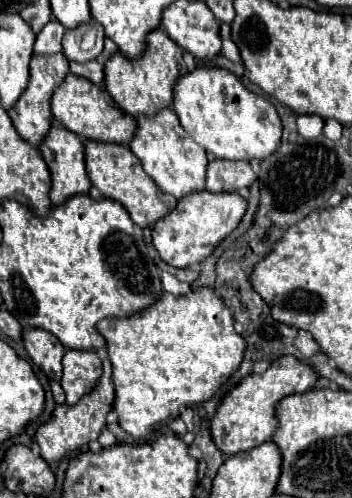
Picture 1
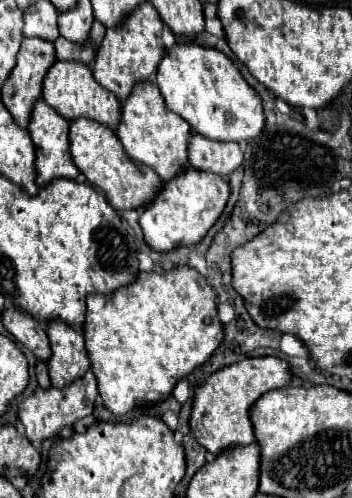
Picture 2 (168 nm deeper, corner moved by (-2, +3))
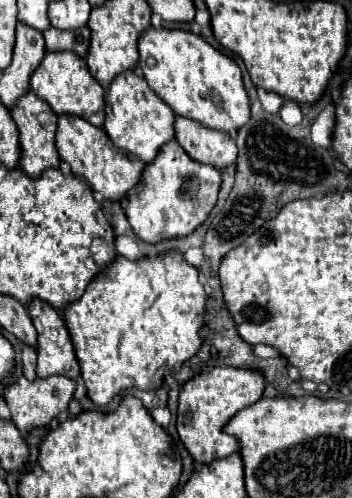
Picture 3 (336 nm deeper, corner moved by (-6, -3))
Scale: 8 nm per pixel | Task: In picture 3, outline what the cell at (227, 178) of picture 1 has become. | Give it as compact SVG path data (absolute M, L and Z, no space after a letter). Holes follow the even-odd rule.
M176 115L174 135L176 135L176 141L184 147L184 151L192 159L214 165L216 169L224 169L232 165L238 155L236 143L228 133L204 127L194 119Z

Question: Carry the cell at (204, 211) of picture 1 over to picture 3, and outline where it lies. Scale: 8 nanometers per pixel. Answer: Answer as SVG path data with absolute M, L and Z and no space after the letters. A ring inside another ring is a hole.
M168 141L156 155L154 161L146 163L138 187L126 195L124 213L134 229L134 233L146 243L158 243L170 237L190 235L198 225L202 225L216 205L220 191L220 171L212 165L198 163L188 157L188 153L178 145L178 141Z

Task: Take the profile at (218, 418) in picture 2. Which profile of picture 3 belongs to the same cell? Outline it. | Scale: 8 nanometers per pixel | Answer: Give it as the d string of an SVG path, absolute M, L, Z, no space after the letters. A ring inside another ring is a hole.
M218 365L210 369L208 373L200 373L192 379L188 379L178 397L178 417L176 417L176 429L180 435L180 441L192 455L196 463L212 463L214 459L222 459L226 455L238 453L240 443L232 435L226 435L222 427L226 421L230 421L240 409L250 407L262 397L264 391L264 377L260 371L248 371L248 369L234 369L228 365Z

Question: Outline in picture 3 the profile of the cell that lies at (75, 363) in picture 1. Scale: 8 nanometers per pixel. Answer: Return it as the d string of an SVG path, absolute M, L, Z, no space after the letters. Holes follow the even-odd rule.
M32 299L28 303L28 313L38 333L36 375L66 375L70 379L78 377L78 359L60 313L40 299Z

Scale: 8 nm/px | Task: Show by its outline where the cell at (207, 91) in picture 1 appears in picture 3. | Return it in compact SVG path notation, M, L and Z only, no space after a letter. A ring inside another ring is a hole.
M148 27L138 37L138 67L150 89L172 107L176 115L198 119L218 131L238 131L250 119L248 95L240 67L234 59L208 45L200 35L182 29Z

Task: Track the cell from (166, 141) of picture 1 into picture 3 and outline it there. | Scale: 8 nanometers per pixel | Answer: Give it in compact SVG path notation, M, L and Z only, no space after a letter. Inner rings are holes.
M124 71L110 83L106 95L106 119L104 119L104 131L110 137L110 141L120 147L122 151L140 157L144 163L150 163L158 149L174 139L174 111L154 91L150 91L146 79L138 71Z

